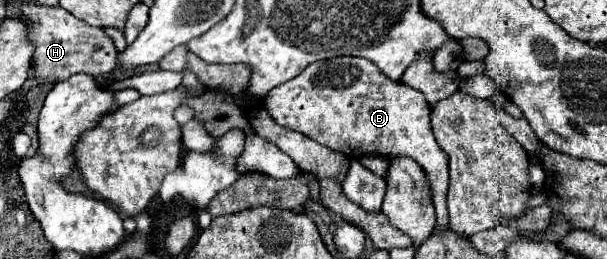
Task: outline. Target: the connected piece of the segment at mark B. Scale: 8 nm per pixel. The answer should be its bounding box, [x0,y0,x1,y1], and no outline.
[264,56,448,232]

